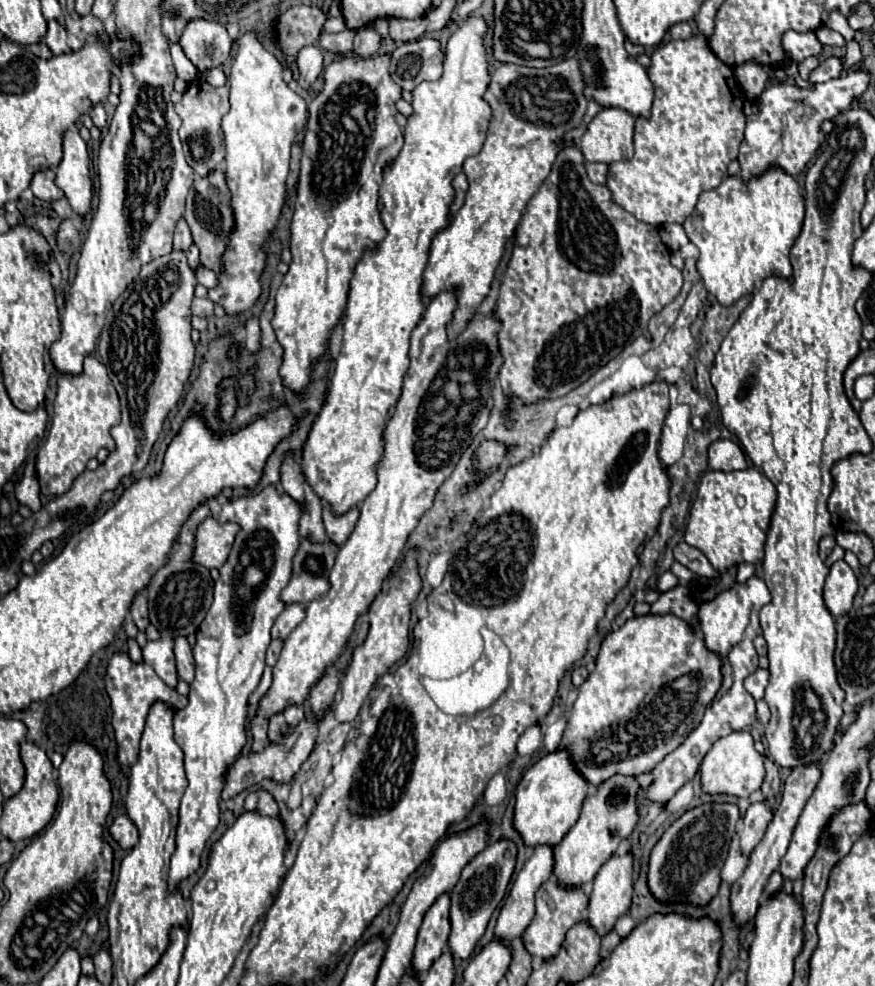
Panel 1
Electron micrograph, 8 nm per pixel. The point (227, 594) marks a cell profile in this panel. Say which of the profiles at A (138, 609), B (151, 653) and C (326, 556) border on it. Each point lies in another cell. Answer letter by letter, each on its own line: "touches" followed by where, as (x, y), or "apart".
A: apart
B: touches (207, 608)
C: touches (290, 575)

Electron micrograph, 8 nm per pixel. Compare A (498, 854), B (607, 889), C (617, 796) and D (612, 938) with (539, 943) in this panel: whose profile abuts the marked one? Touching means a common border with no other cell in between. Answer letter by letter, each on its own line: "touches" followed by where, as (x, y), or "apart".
A: apart
B: touches (587, 908)
C: touches (564, 885)
D: apart

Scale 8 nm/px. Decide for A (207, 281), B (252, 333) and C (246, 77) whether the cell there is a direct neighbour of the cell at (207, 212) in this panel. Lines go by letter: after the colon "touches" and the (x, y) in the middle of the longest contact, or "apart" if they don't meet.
A: touches (208, 269)
B: apart
C: touches (233, 217)

